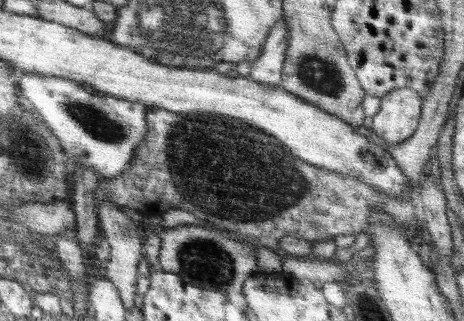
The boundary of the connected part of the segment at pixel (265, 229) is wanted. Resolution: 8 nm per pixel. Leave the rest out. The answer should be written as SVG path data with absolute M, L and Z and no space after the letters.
M153 108L149 110L147 122L148 132L144 139L140 141L136 152L133 154L133 163L129 165L129 169L125 169L124 172L121 172L120 176L111 178L108 182L98 185L94 193L96 203L99 203L99 201L105 198L109 198L118 206L136 209L145 216L161 216L163 211L169 211L169 209L173 209L173 207L179 207L179 209L185 209L185 211L193 211L195 217L199 217L199 219L203 219L203 221L207 223L213 223L213 225L217 225L217 228L236 231L245 238L250 239L253 243L259 246L267 246L274 250L285 236L298 236L310 243L311 241L315 243L321 239L329 239L329 237L335 238L337 235L357 235L360 232L364 232L365 229L371 225L372 217L370 217L370 215L377 208L385 210L390 216L394 217L396 222L401 222L401 225L405 225L410 232L416 233L411 227L412 224L416 224L417 231L419 233L421 232L415 219L413 202L410 198L412 187L404 197L392 197L392 195L386 195L386 193L377 191L374 187L367 185L364 181L352 175L343 175L342 173L333 173L325 169L317 168L315 165L310 165L308 162L296 157L296 154L293 154L288 146L286 146L284 142L279 141L274 135L267 133L257 126L251 125L249 122L232 118L231 116L199 111L193 113L175 113L163 108Z

